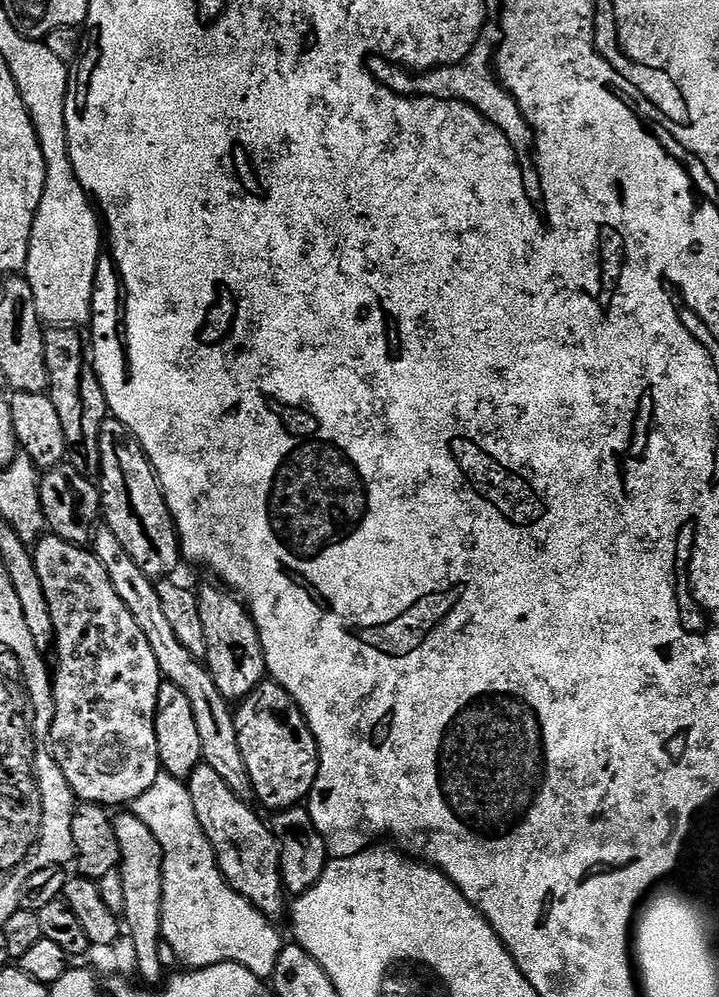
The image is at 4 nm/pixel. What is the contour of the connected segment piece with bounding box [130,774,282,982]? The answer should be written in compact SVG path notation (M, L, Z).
M162 774L154 778L154 786L146 790L130 805L132 815L137 816L146 826L150 826L150 834L158 838L162 850L162 926L160 934L165 945L172 947L172 952L181 960L185 969L205 968L222 962L234 962L246 966L250 974L259 980L271 981L274 966L278 966L278 954L282 947L280 932L273 921L252 905L242 894L238 894L228 885L222 870L216 861L214 850L202 830L202 822L198 822L198 814L194 814L194 802L190 798L187 783L179 776Z

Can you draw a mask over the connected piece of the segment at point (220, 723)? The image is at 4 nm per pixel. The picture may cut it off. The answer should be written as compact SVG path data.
M107 526L97 527L96 535L92 538L91 551L96 553L98 562L102 562L102 567L106 569L106 574L110 574L110 586L126 602L126 610L134 614L134 622L142 629L142 634L146 634L146 642L150 642L150 650L154 650L154 658L158 658L160 675L169 684L178 686L186 698L190 698L190 710L194 710L194 722L198 725L198 738L202 738L202 760L210 766L210 770L215 770L222 777L222 782L234 790L246 801L253 799L254 793L250 774L246 770L246 762L242 758L242 750L238 750L238 730L236 729L236 718L233 705L214 686L214 678L208 673L207 667L178 638L174 635L174 629L170 627L170 621L165 617L162 605L158 599L158 590L153 577L147 576L139 567L130 554L118 542L114 530Z

